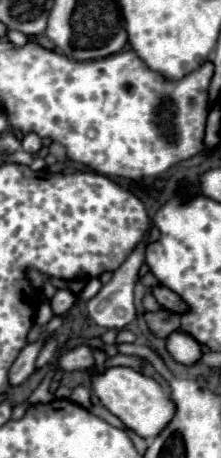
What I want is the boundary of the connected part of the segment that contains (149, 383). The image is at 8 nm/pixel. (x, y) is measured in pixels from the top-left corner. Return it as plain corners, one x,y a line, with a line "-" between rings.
108,368
102,376
94,376
92,390
100,398
100,402
140,438
158,436
166,428
166,422
174,418
174,400
162,390
162,386
154,378
148,378
134,368

